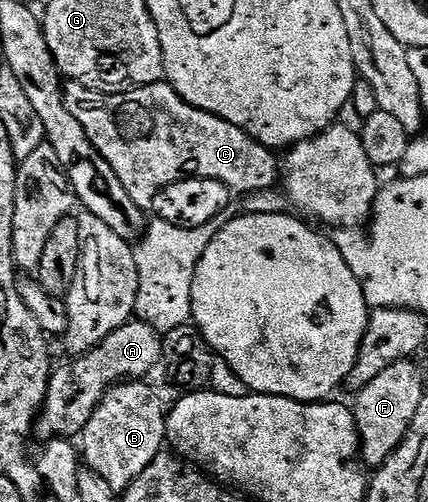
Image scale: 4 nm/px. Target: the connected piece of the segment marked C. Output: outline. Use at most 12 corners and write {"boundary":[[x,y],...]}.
{"boundary":[[167,81],[65,85],[130,198],[188,178],[281,183],[275,151]]}

